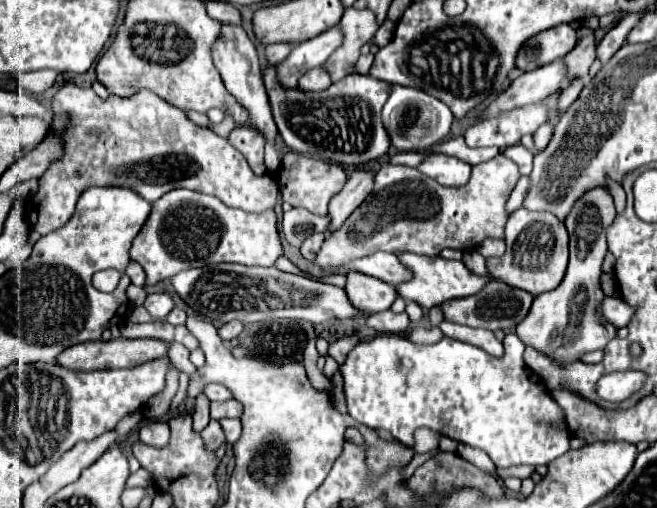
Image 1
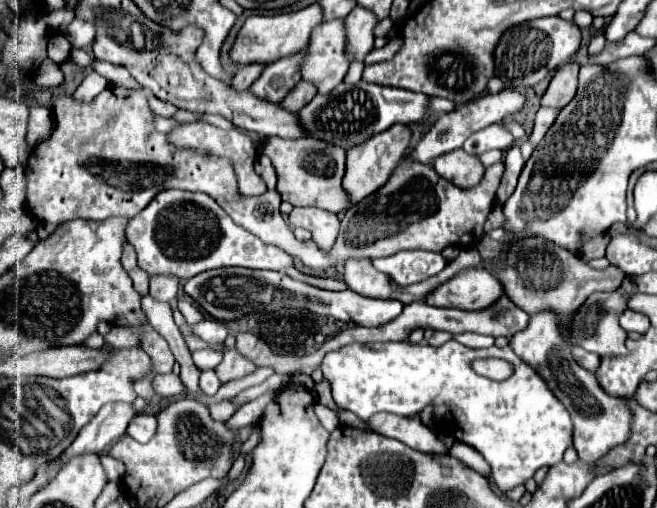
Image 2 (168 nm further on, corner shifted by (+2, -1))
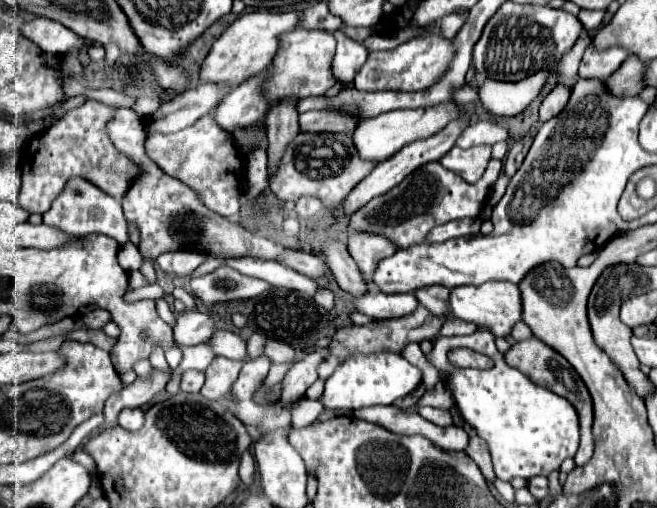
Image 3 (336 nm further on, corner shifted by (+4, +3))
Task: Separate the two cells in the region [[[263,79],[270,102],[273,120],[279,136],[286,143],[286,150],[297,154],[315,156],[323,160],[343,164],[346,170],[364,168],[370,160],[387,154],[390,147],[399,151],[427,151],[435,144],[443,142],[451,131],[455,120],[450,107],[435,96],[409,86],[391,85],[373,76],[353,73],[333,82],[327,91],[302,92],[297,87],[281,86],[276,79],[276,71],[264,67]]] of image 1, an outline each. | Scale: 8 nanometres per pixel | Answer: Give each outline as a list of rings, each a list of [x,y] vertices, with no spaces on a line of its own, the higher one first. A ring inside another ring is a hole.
[[[264,67],[263,79],[273,120],[276,123],[279,136],[287,145],[286,150],[337,162],[337,164],[343,164],[346,170],[351,170],[364,168],[370,160],[387,154],[391,149],[390,136],[382,120],[383,107],[392,92],[392,85],[389,82],[378,80],[373,76],[353,73],[333,82],[327,91],[302,92],[297,87],[290,89],[281,86],[277,82],[275,69],[271,67]]]
[[[392,85],[390,98],[382,110],[382,120],[391,146],[399,151],[427,151],[443,142],[455,120],[450,107],[435,96],[409,86]]]

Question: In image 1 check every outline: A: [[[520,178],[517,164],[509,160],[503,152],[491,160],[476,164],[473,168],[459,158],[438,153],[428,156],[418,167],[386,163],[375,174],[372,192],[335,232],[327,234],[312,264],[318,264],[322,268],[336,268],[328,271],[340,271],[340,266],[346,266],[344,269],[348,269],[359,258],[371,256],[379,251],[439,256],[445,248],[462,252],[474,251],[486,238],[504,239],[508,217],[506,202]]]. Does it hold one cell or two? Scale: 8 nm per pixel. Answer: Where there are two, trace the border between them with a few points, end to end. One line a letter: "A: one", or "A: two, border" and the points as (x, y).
A: two, border (472, 168), (468, 181), (461, 186), (444, 185), (417, 169)

